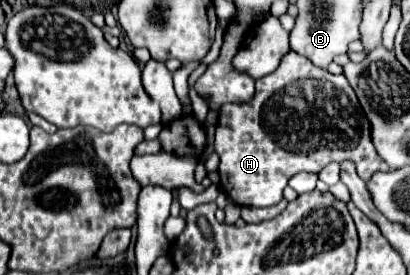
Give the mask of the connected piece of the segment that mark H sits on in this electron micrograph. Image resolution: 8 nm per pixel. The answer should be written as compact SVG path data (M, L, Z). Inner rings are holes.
M289 51L273 73L257 79L255 95L251 101L243 105L223 105L217 125L217 155L221 159L221 191L225 191L225 195L241 207L277 205L283 199L283 189L295 173L319 173L333 161L353 161L357 175L363 181L371 179L371 175L377 171L387 171L387 163L377 155L371 143L371 125L347 79L343 75L331 75L329 71L315 67L311 61L307 61L303 55L297 55L295 51Z

